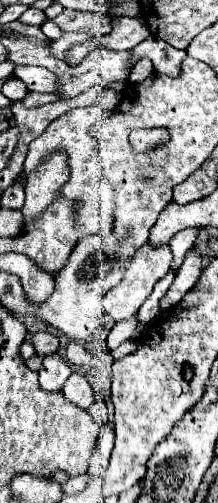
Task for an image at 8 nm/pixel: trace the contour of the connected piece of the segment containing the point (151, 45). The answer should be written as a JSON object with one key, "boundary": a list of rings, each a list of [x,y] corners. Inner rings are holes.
{"boundary":[[[149,36],[129,52],[131,52],[131,66],[141,58],[149,58],[153,62],[153,72],[173,78],[181,76],[181,62],[187,58],[185,50],[177,50],[155,36]]]}

